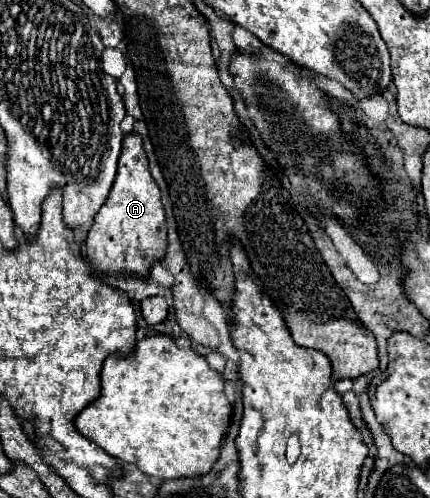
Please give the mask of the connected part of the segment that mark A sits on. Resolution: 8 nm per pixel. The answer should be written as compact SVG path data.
M131 131L123 139L119 155L119 169L111 193L93 219L93 227L87 233L85 251L93 269L103 273L135 273L147 277L155 261L163 259L167 249L167 225L165 211L159 199L159 187L151 177L147 155L143 151L141 135Z

